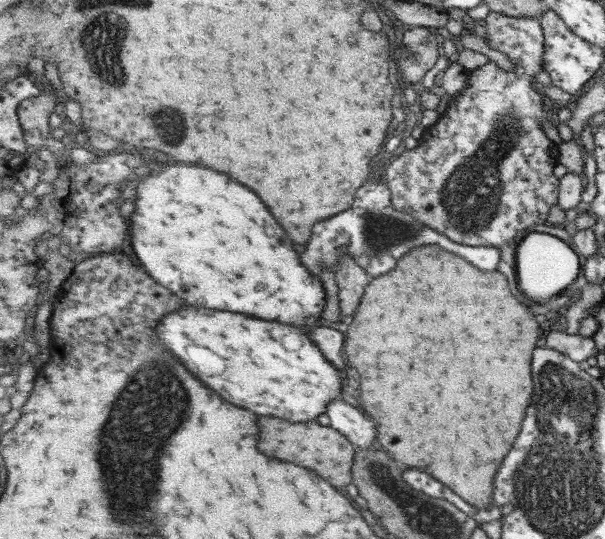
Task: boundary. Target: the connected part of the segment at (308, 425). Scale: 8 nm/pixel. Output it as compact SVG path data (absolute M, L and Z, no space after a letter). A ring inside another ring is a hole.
M260 417L260 443L274 443L274 445L258 445L266 455L270 457L280 457L280 459L290 459L292 463L302 463L304 467L310 467L324 475L330 483L338 487L346 487L354 481L356 458L358 447L352 440L334 427L320 425L316 421L304 421L304 423L292 423L286 419L278 417ZM284 449L284 453L280 453ZM296 455L296 457L292 457Z

